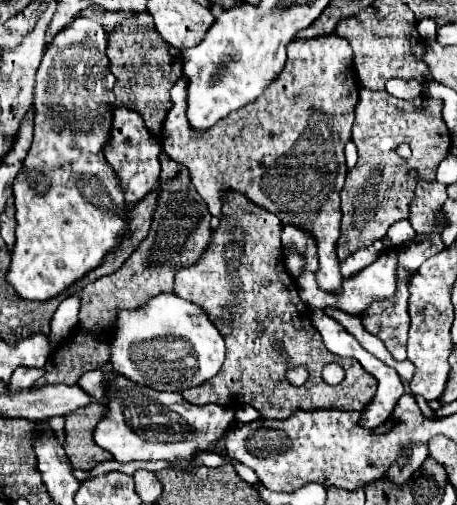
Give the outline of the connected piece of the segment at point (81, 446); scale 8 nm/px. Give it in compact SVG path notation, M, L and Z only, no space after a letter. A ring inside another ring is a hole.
M91 402L65 416L65 452L77 470L91 470L99 462L113 460L113 456L101 450L93 440L93 428L101 420L101 414L105 414L105 404Z

